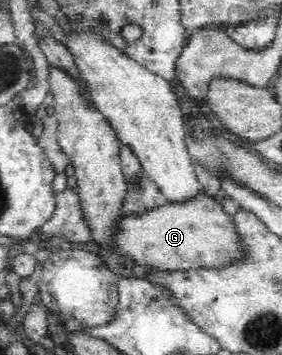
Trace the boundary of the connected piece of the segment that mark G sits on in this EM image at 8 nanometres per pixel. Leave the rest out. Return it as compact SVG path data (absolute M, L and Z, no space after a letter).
M207 194L198 195L187 203L167 203L143 214L122 220L115 239L115 250L139 265L160 270L223 269L247 259L238 225L221 204Z

